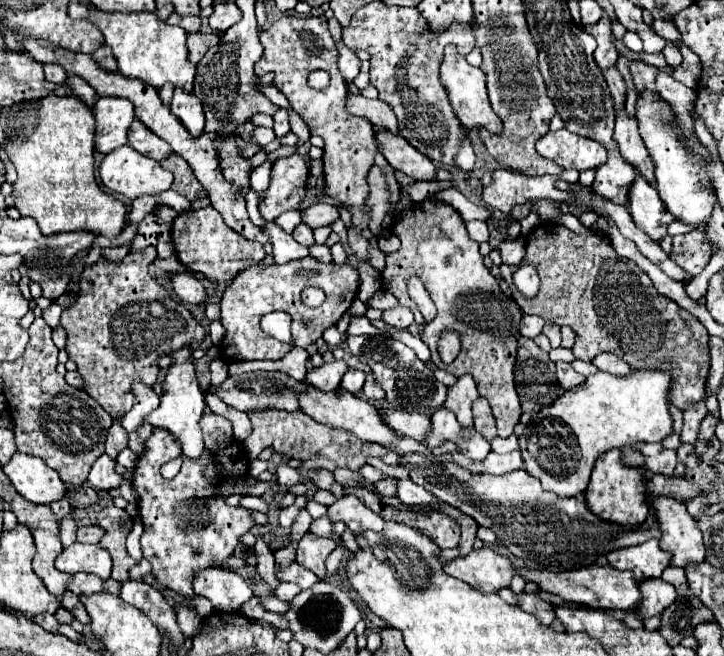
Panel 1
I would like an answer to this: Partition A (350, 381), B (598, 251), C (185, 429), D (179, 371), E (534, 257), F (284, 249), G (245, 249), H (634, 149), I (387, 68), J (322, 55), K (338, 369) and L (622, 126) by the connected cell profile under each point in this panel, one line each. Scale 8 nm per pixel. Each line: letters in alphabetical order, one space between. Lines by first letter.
A
B E
C D
F
G
H L
I
J
K

